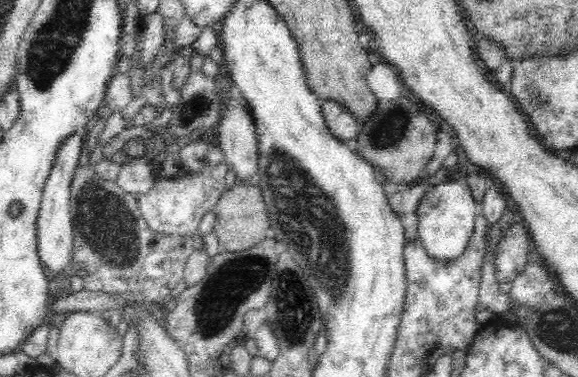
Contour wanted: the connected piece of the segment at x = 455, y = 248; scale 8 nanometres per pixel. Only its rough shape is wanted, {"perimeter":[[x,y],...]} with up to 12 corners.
{"perimeter":[[442,179],[418,203],[418,239],[438,263],[474,237],[470,187]]}

